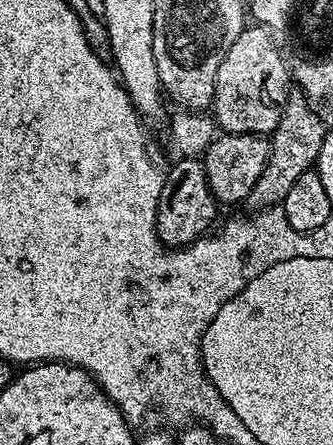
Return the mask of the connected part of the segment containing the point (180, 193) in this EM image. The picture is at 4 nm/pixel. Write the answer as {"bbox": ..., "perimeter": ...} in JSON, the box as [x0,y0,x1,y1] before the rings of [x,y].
{"bbox":[158,157,220,248],"perimeter":[[[182,157],[165,172],[166,184],[160,193],[158,205],[158,240],[167,248],[189,247],[203,238],[211,230],[214,218],[218,215],[220,204],[214,198],[212,189],[206,180],[206,171],[202,168],[202,159]]]}

